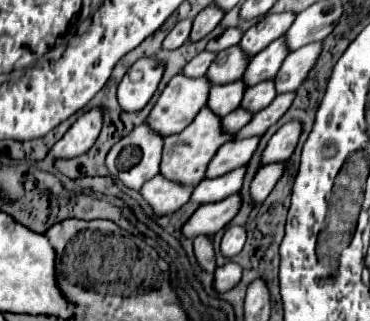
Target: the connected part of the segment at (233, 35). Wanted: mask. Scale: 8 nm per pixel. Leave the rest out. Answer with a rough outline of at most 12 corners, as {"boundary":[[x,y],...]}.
{"boundary":[[229,27],[223,35],[207,43],[207,51],[219,53],[241,41],[239,27]]}

